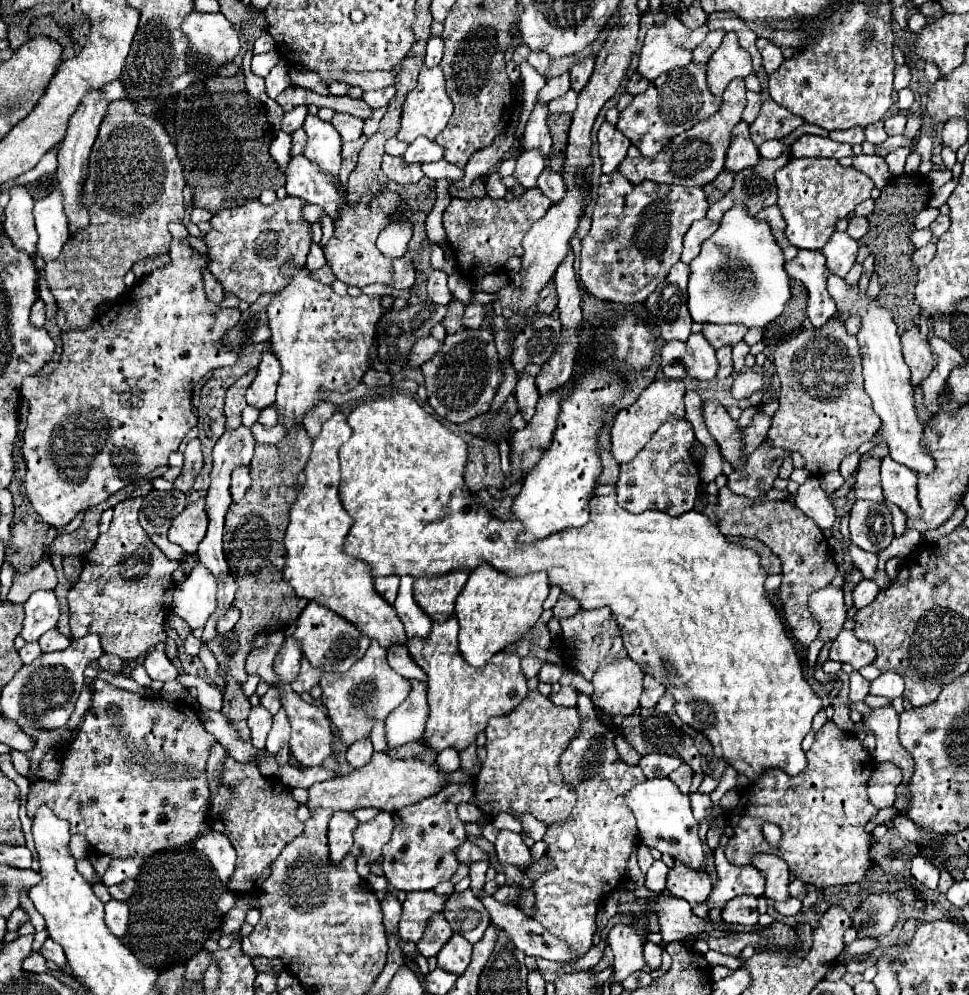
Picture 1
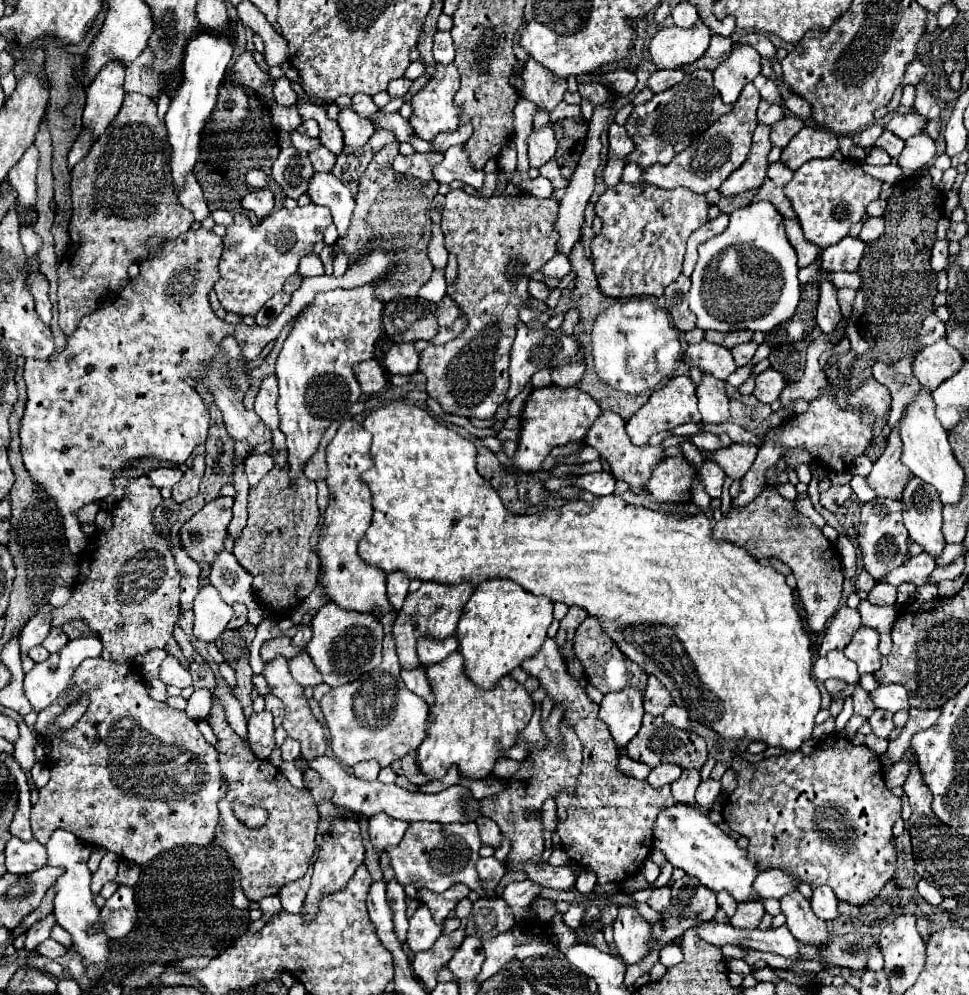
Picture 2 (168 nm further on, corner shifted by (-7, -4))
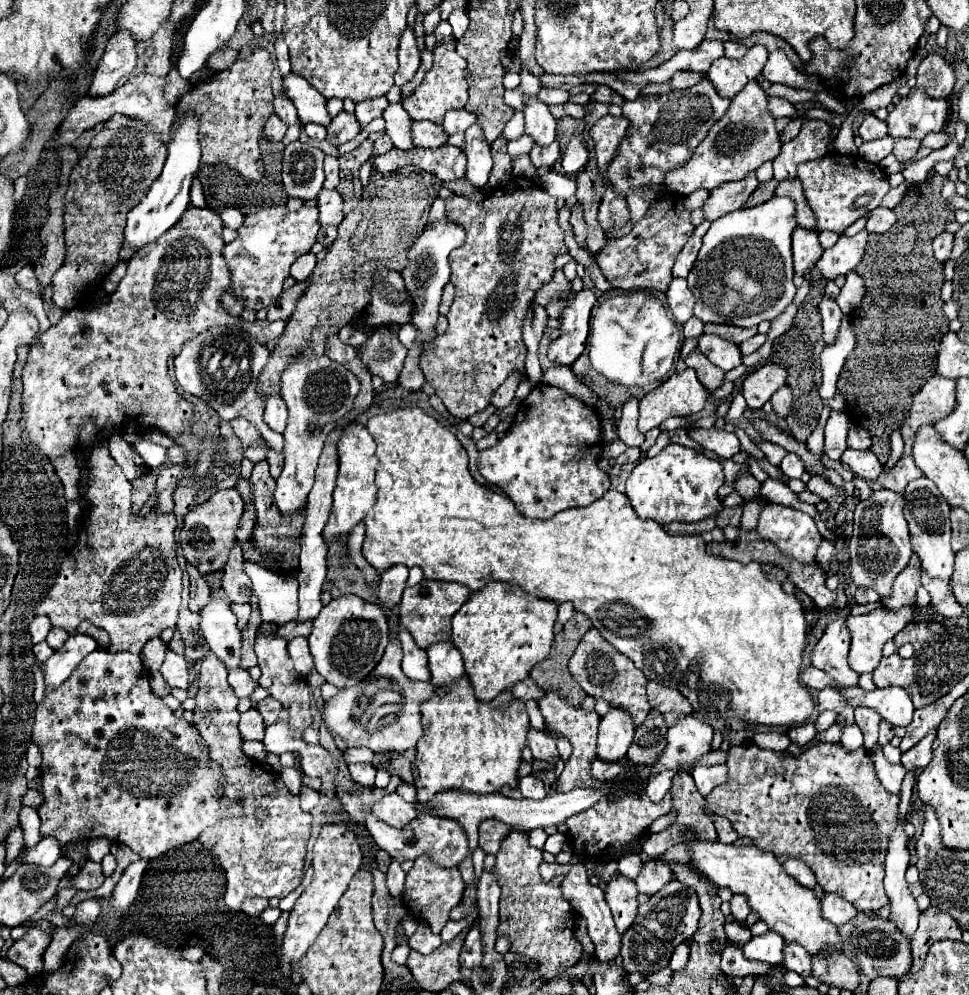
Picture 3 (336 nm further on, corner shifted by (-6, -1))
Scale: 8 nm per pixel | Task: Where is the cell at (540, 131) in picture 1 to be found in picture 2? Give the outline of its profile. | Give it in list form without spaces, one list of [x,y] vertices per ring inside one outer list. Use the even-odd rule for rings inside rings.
[[[533,58],[525,62],[521,76],[525,80],[523,96],[535,102],[539,108],[545,108],[551,112],[563,100],[563,94],[567,90],[567,80],[553,82],[553,78],[549,76],[549,70],[545,70]]]

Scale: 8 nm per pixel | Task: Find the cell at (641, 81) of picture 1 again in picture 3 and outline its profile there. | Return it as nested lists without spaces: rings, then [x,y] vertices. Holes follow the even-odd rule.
[[[680,71],[680,73],[676,73],[676,75],[670,79],[670,85],[672,85],[672,89],[680,91],[680,89],[686,89],[686,87],[696,85],[700,79],[702,79],[702,75],[698,75],[698,73],[692,73],[692,71]]]

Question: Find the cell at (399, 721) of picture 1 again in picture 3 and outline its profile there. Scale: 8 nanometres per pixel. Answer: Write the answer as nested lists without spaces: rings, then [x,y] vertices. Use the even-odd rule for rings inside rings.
[[[398,627],[398,637],[404,649],[404,659],[402,659],[402,671],[410,681],[426,681],[430,683],[430,671],[428,671],[428,659],[426,651],[416,647],[408,631],[404,627]]]

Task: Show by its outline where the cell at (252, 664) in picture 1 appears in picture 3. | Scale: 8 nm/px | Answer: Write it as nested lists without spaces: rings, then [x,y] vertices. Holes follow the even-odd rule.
[[[290,621],[290,623],[284,623],[278,629],[278,637],[284,637],[286,641],[292,641],[294,637],[308,637],[310,631],[312,631],[312,621],[308,621],[308,623]]]

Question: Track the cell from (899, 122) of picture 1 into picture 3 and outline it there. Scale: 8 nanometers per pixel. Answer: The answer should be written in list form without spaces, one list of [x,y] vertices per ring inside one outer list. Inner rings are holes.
[[[912,87],[908,97],[902,97],[890,111],[886,123],[892,137],[922,139],[932,131],[942,131],[948,119],[946,99],[928,99],[924,91]]]

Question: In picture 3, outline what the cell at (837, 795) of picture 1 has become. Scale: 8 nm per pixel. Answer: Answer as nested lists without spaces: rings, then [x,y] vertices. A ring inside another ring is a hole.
[[[818,743],[798,757],[766,751],[756,745],[730,747],[728,779],[708,795],[708,813],[724,815],[740,837],[750,837],[764,851],[772,851],[780,863],[790,857],[802,859],[816,875],[826,893],[838,893],[858,911],[878,911],[888,905],[882,887],[884,855],[888,841],[898,825],[900,797],[888,793],[864,747],[846,751],[842,743]]]

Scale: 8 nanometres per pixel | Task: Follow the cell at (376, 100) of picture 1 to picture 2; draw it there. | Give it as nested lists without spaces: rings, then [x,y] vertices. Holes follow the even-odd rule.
[[[401,76],[401,78],[393,80],[393,82],[389,82],[389,96],[391,96],[391,98],[397,98],[397,96],[405,96],[405,94],[409,92],[411,84],[413,84],[413,82],[411,82],[409,78],[405,78],[405,76]]]

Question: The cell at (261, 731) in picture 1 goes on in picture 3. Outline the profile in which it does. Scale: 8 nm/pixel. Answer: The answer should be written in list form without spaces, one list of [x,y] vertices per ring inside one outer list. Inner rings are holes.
[[[254,707],[240,715],[240,733],[242,733],[244,739],[262,741],[264,739],[264,729],[266,729],[264,719],[262,719],[260,711],[256,711]]]

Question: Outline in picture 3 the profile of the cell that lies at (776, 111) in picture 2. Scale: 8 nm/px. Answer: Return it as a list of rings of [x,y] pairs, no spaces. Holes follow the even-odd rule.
[[[772,97],[772,99],[768,101],[768,109],[770,109],[770,113],[772,113],[774,119],[778,119],[778,117],[796,119],[796,117],[798,117],[798,111],[794,109],[794,105],[788,103],[786,99],[780,99],[780,97]]]

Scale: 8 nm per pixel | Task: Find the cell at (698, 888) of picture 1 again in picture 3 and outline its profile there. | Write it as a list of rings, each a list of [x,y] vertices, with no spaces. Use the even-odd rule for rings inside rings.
[[[672,879],[656,895],[652,895],[648,903],[640,905],[636,923],[622,935],[620,955],[624,959],[624,969],[628,973],[638,971],[644,977],[648,977],[650,973],[668,967],[668,959],[674,947],[694,935],[694,931],[698,929],[698,919],[700,919],[700,905],[696,891],[684,885],[682,881]]]

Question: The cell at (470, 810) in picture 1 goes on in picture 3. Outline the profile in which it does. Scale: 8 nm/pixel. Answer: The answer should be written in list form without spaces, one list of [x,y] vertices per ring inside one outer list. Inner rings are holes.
[[[486,819],[480,823],[480,847],[486,853],[497,853],[500,847],[500,841],[516,827],[508,827],[506,823],[496,823],[494,819]]]

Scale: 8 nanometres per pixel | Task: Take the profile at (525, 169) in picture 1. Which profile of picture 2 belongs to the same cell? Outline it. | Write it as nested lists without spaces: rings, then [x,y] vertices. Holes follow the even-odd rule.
[[[547,124],[541,130],[533,130],[527,138],[527,146],[529,146],[529,164],[531,164],[531,168],[539,168],[545,162],[549,162],[555,154],[555,148],[557,148],[553,128]]]

